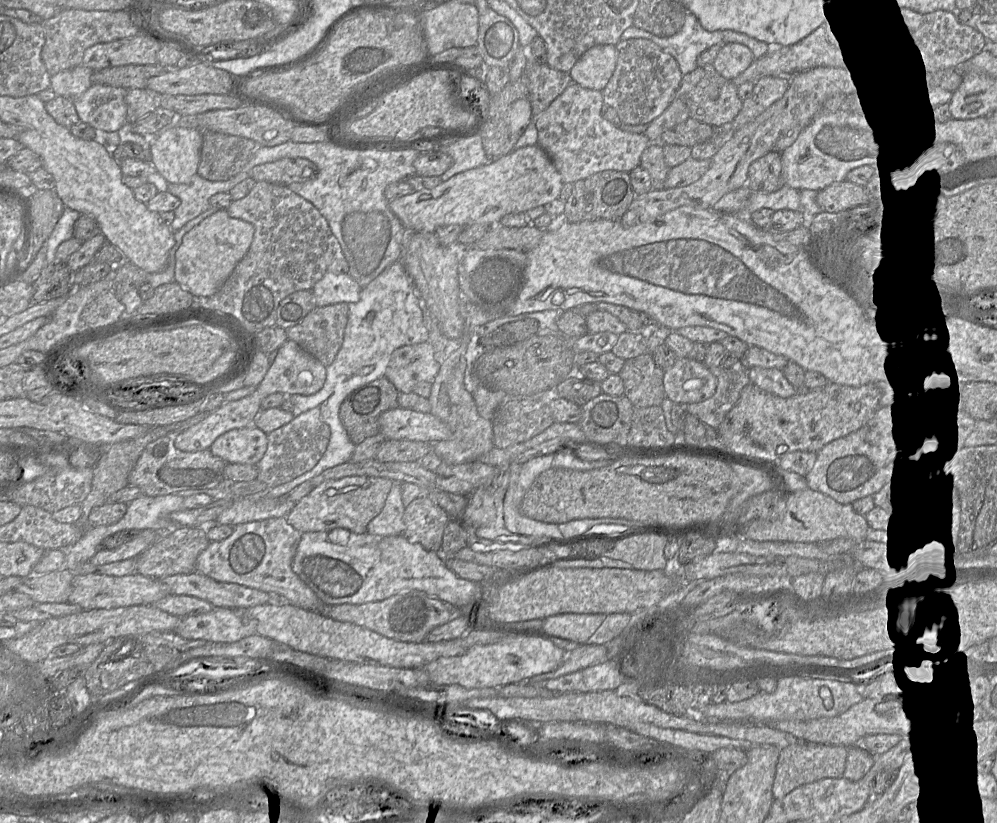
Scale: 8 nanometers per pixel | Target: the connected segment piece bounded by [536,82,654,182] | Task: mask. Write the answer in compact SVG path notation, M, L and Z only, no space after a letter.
M571 83L543 111L537 120L538 145L545 150L565 182L577 182L604 170L632 171L640 166L643 152L654 142L644 133L635 133L614 125L603 117L604 96L601 91L592 90Z

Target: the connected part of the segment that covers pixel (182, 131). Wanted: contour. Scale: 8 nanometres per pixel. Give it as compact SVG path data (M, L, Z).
M171 125L150 137L151 164L168 183L187 184L197 174L202 131Z

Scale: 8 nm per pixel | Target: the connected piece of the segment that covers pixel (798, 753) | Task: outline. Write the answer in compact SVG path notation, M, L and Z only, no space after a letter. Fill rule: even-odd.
M797 742L782 749L773 784L774 799L782 799L794 789L823 778L841 777L846 770L849 748L844 745Z

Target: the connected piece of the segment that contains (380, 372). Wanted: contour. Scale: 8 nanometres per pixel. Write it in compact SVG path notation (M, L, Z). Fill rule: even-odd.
M402 261L386 268L376 279L361 291L361 298L349 304L349 318L342 346L333 361L326 368L326 381L317 393L312 395L286 395L294 405L294 416L318 408L322 420L330 428L330 440L320 461L308 472L280 486L270 488L266 496L285 497L301 484L312 480L327 469L350 461L356 445L350 440L339 418L344 399L358 388L385 376L392 352L402 346L419 344L429 340L421 299L407 274Z

